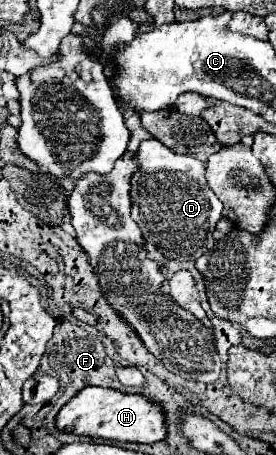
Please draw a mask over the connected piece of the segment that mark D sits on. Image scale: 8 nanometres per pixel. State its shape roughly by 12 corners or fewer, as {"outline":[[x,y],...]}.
{"outline":[[150,137],[132,219],[166,257],[212,249],[204,163]]}

